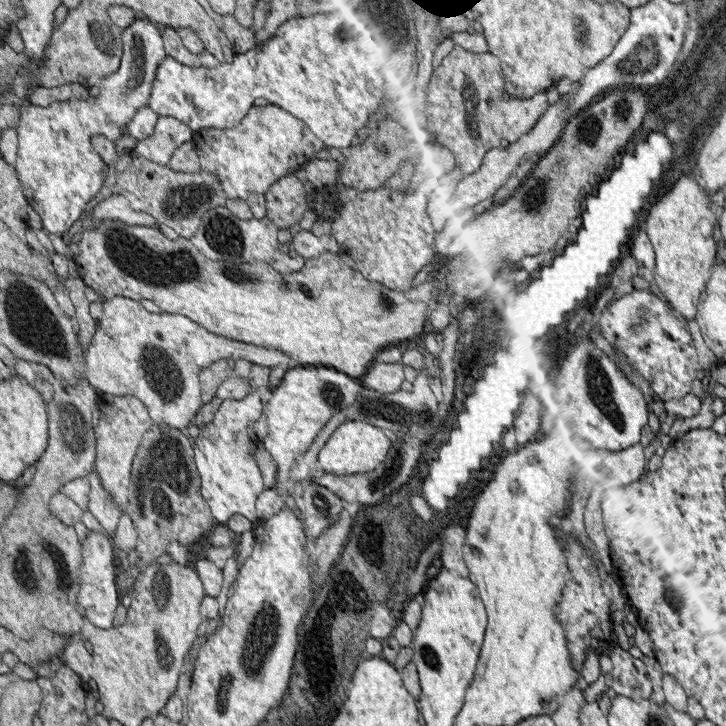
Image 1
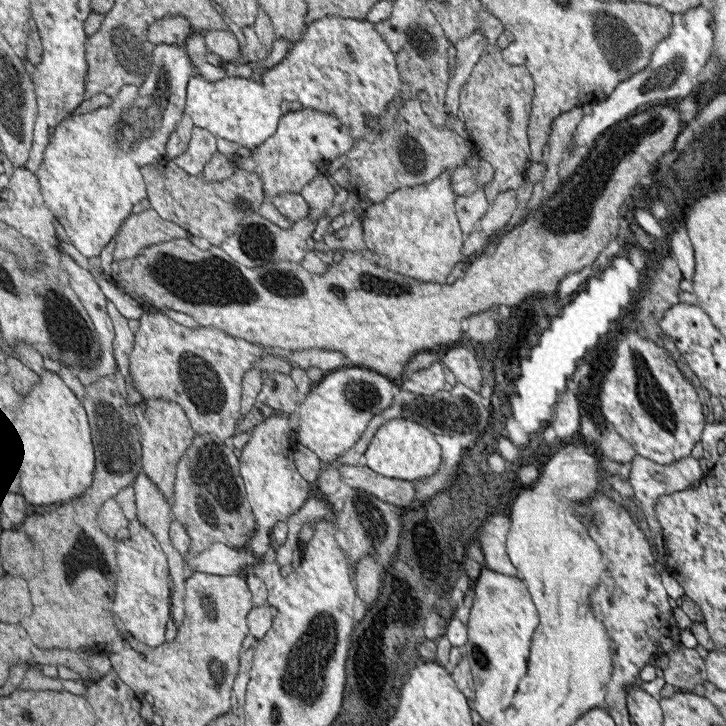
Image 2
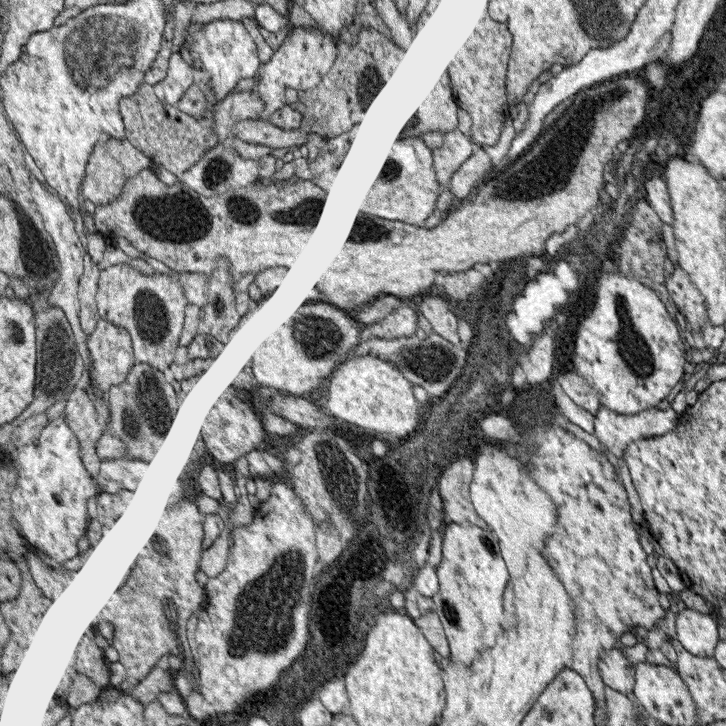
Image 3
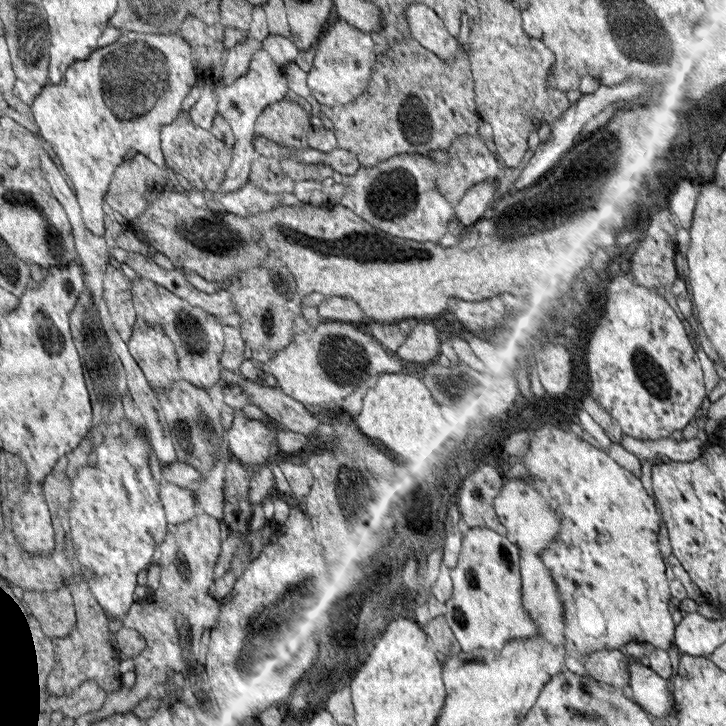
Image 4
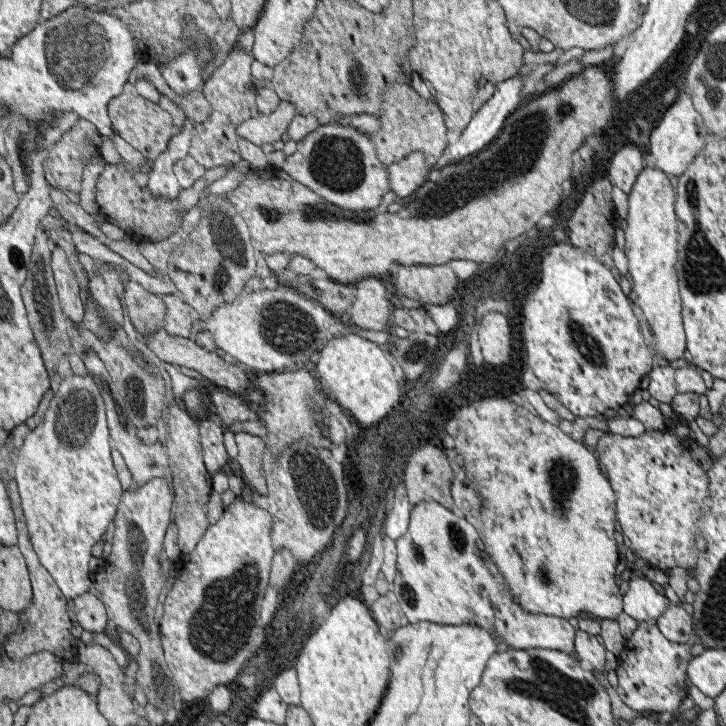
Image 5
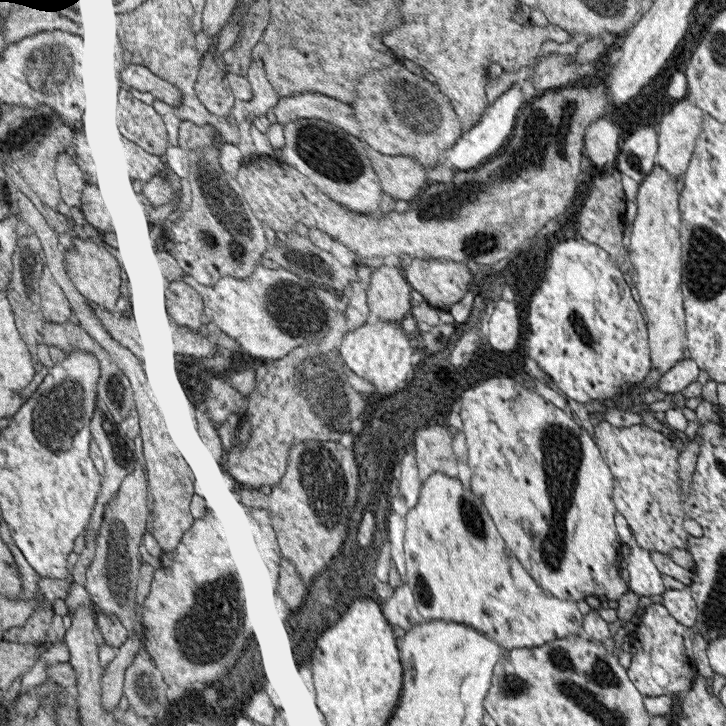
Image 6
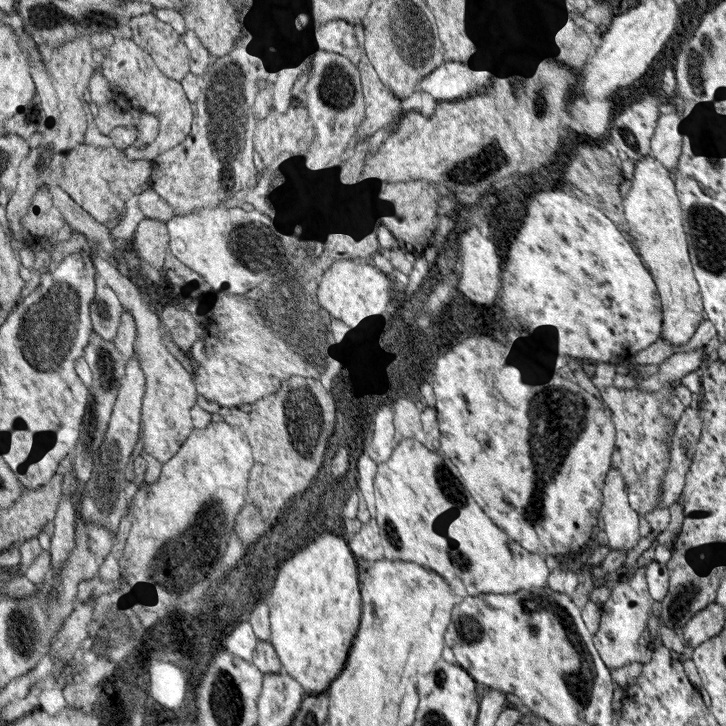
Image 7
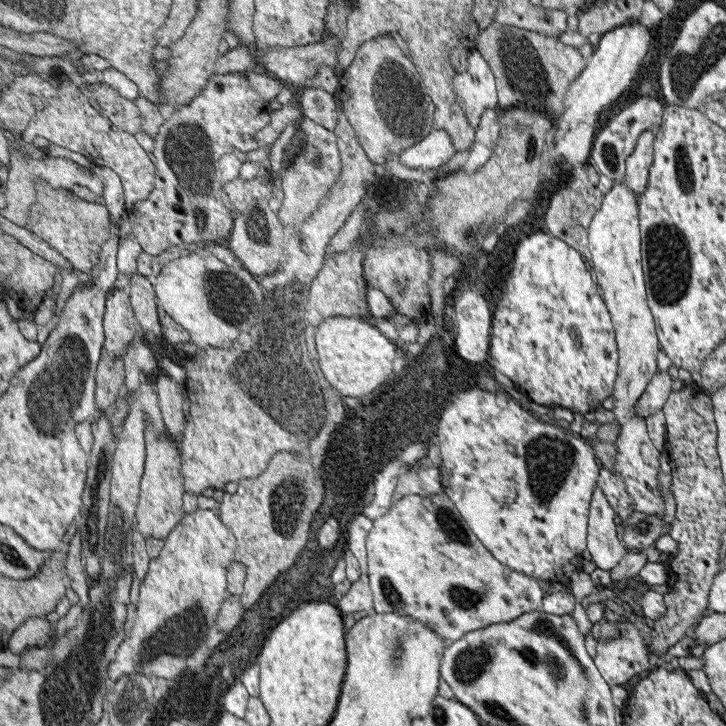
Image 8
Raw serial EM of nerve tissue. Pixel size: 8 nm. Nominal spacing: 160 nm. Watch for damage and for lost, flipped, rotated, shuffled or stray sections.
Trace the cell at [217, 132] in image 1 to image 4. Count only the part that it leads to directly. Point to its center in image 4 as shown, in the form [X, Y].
[344, 65]

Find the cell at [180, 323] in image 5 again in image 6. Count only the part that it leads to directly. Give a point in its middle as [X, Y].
[187, 306]

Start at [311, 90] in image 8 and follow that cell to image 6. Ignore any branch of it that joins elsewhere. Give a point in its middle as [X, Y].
[318, 106]

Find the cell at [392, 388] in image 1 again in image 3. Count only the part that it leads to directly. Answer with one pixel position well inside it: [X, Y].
[400, 323]

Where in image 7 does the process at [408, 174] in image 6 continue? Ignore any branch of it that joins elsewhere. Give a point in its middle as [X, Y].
[381, 107]

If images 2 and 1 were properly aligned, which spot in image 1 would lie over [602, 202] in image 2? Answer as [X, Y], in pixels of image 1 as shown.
[551, 189]

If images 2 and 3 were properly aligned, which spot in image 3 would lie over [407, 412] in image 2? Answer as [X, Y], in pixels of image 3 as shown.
[382, 359]

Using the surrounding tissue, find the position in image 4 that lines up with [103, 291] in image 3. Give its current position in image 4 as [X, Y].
[143, 301]

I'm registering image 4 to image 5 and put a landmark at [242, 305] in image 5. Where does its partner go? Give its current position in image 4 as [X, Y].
[283, 333]

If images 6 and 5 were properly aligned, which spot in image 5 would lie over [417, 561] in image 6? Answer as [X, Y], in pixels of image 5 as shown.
[396, 568]

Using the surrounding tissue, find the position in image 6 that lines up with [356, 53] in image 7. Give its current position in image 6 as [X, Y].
[329, 118]

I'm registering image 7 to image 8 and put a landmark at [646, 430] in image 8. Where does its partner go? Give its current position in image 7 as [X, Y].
[670, 382]

